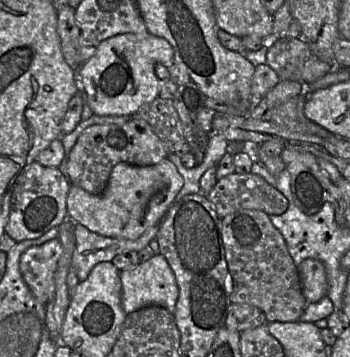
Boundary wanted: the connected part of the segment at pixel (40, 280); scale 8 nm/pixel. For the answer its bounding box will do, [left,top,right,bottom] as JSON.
[19,238,63,305]

